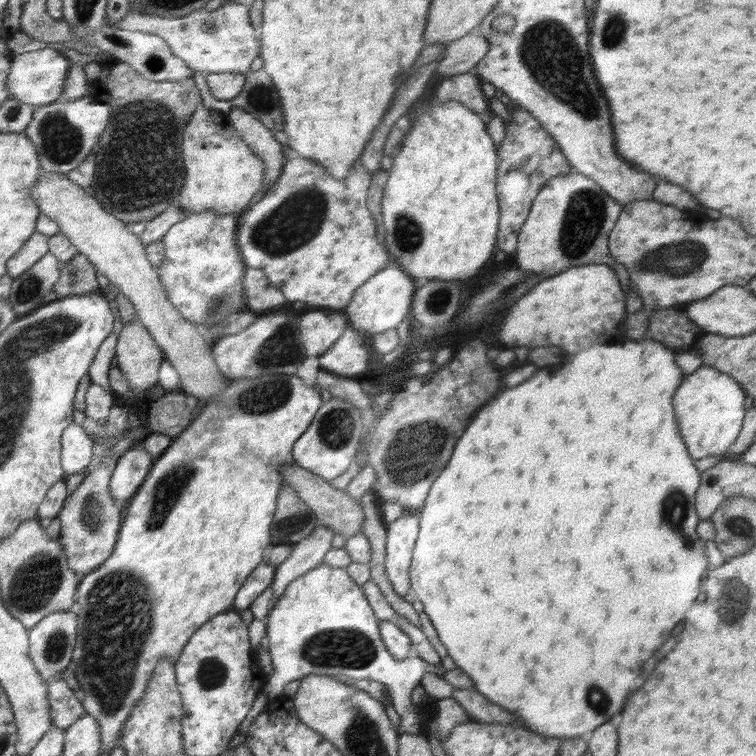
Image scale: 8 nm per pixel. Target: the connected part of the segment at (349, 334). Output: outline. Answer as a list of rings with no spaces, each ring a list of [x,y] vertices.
[[[348,326],[332,348],[319,356],[319,368],[348,378],[364,374],[372,352],[370,348],[364,336]]]

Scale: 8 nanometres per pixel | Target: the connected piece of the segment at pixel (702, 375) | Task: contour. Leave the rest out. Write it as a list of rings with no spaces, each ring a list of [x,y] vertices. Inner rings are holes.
[[[703,364],[688,376],[685,377],[683,375],[683,378],[683,381],[674,393],[674,397],[672,397],[672,404],[674,404],[676,428],[678,428],[678,434],[684,439],[689,455],[696,462],[706,458],[706,456],[729,456],[729,449],[738,438],[746,412],[747,394],[745,390],[729,374]]]

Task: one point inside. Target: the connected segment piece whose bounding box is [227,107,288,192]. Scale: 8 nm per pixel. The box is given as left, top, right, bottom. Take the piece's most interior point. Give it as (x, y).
(260, 139)

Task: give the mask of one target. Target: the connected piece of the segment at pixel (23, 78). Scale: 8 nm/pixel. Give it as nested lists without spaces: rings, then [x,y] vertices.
[[[54,45],[17,55],[8,76],[9,98],[18,99],[20,102],[33,104],[36,107],[56,101],[63,93],[63,86],[66,85],[72,65],[72,62],[63,54],[55,50]]]

